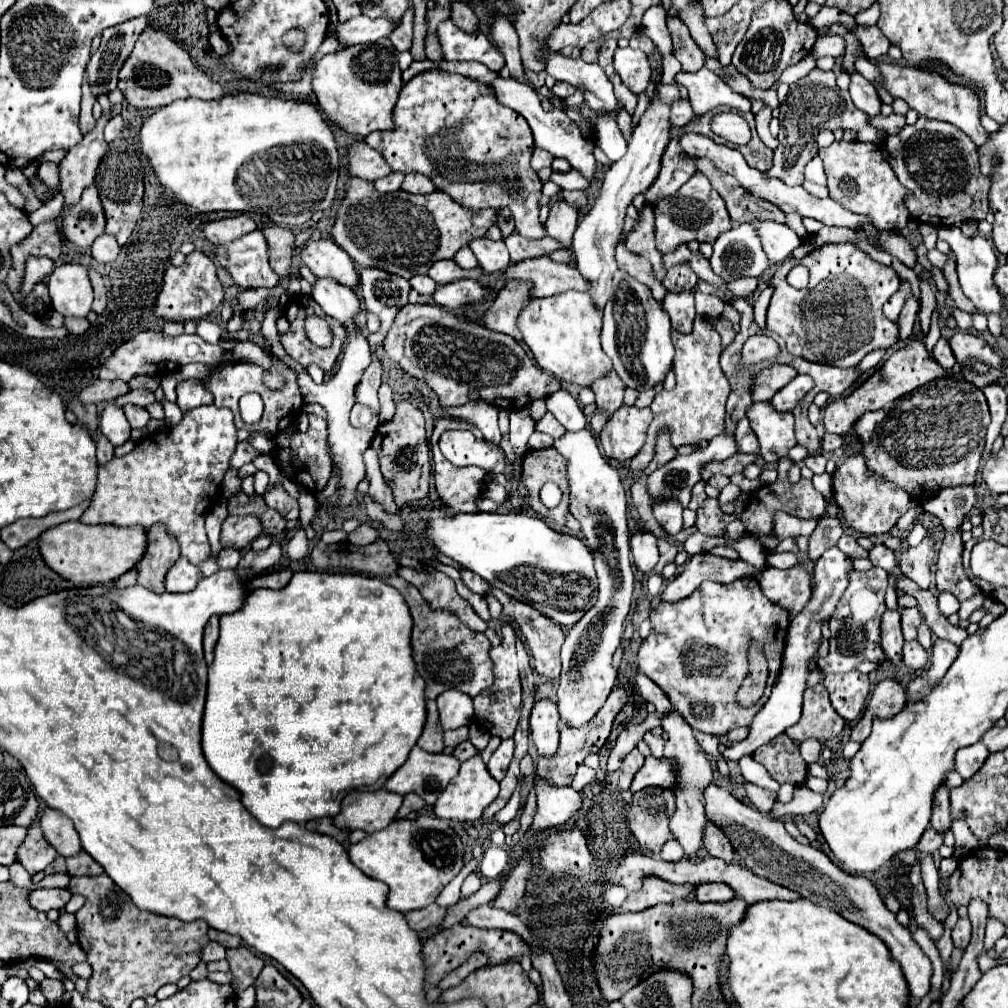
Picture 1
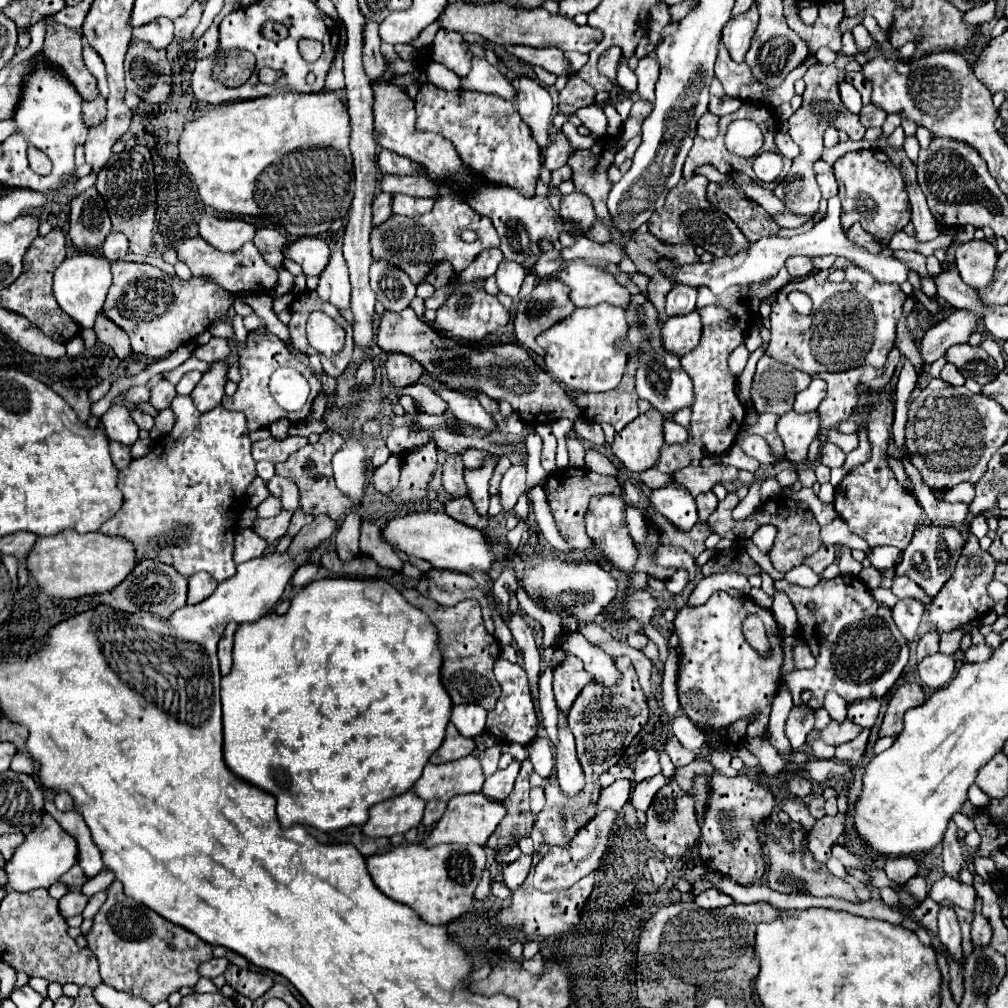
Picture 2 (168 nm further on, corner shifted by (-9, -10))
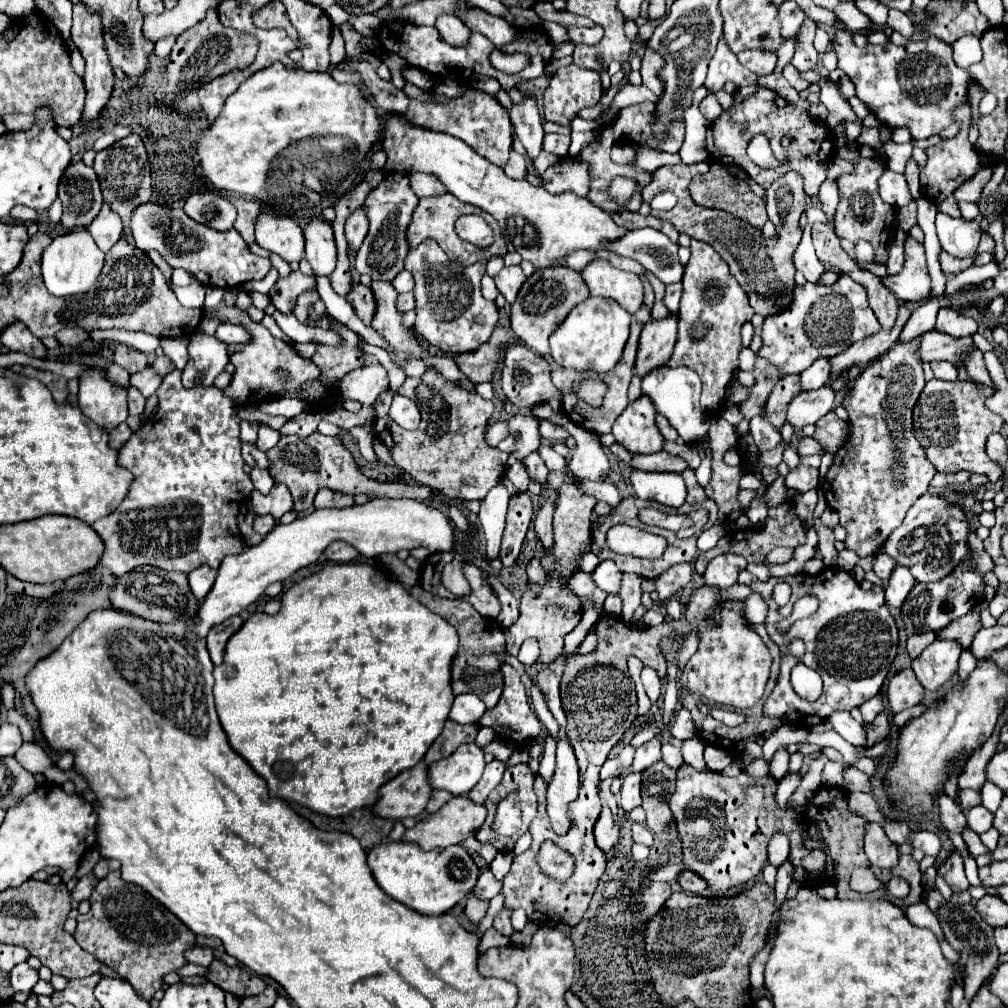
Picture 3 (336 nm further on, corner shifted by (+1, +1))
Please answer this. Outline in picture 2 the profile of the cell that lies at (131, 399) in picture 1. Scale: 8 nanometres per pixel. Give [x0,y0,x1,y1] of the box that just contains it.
[151,380,177,410]

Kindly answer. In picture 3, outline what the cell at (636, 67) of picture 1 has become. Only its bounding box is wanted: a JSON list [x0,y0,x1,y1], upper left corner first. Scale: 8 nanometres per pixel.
[641,49,663,95]

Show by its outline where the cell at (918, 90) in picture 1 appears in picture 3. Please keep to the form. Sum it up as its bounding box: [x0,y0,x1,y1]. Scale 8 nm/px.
[831,27,977,139]

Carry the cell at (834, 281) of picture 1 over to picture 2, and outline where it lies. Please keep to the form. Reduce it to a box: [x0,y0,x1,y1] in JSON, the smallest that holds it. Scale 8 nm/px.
[767,258,907,376]

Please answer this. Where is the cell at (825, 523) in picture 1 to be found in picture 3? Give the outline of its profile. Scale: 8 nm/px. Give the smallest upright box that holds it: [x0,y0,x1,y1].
[765,547,793,565]

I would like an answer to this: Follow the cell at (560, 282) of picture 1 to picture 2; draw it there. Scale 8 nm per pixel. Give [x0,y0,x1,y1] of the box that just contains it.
[555,262,631,308]

